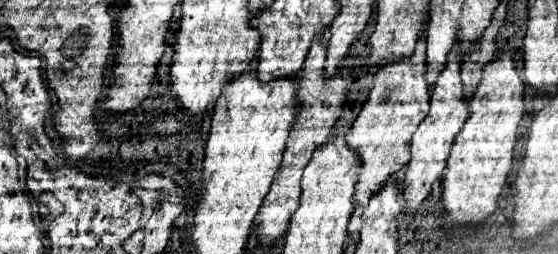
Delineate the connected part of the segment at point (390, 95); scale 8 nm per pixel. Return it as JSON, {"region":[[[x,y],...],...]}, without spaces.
{"region":[[[426,24],[422,26],[422,32],[418,36],[418,44],[412,56],[404,56],[396,62],[380,66],[380,70],[374,74],[374,88],[370,90],[368,100],[362,104],[360,116],[352,122],[350,132],[346,134],[346,142],[352,148],[358,148],[362,158],[362,170],[356,184],[356,204],[368,204],[370,196],[376,194],[384,182],[396,174],[404,164],[410,160],[410,138],[416,132],[418,124],[426,118],[430,108],[430,86],[426,80]]]}

